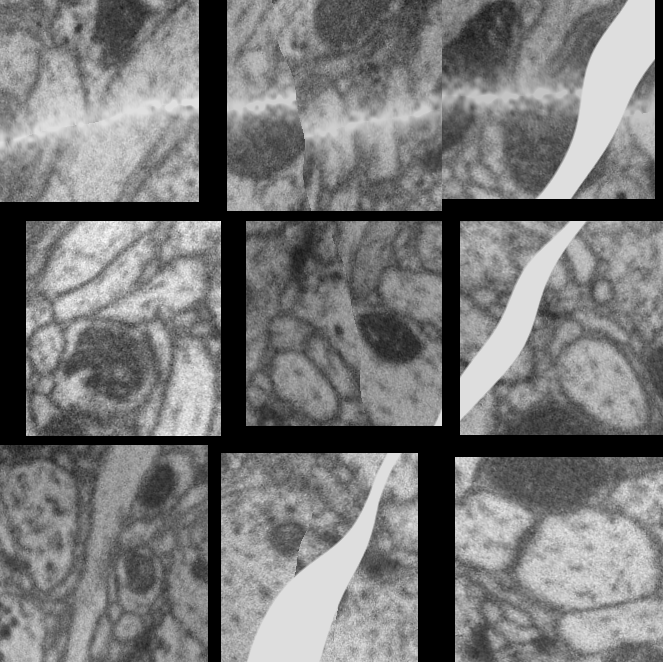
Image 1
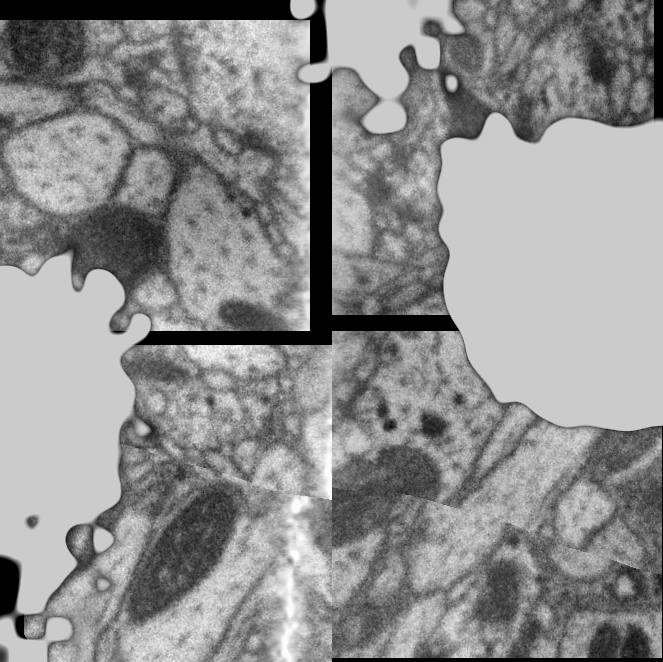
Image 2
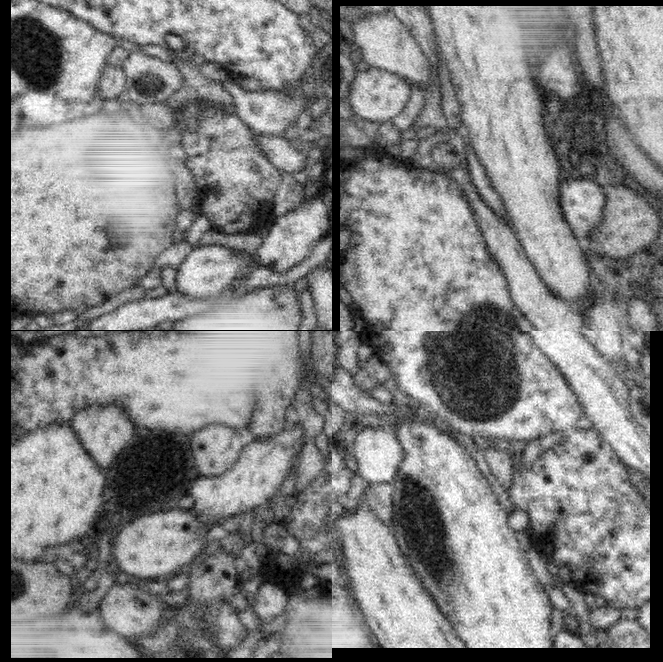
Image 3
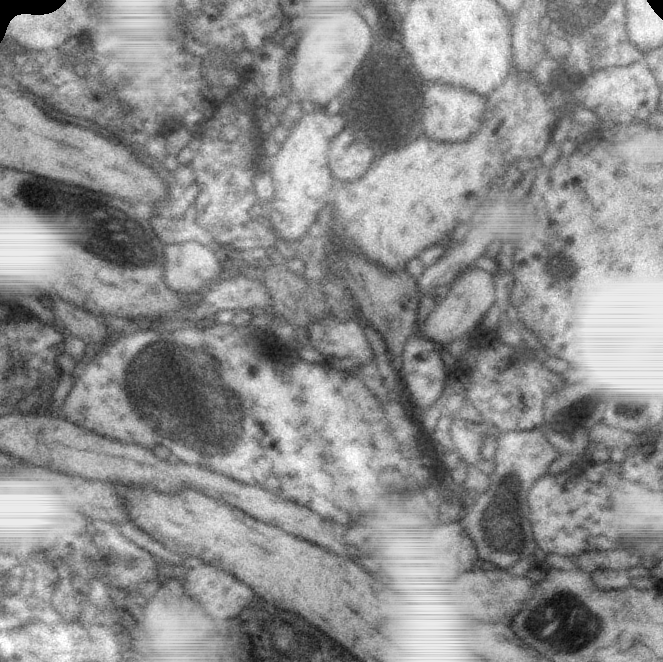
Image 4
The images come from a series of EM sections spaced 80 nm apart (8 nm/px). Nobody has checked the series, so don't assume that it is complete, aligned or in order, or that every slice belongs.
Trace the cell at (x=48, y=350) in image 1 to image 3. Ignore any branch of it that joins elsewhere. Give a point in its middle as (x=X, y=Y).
(x=378, y=97)

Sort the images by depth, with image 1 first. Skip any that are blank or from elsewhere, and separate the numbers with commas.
1, 2, 4, 3

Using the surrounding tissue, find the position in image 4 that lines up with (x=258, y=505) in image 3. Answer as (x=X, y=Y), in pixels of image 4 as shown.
(x=282, y=140)

